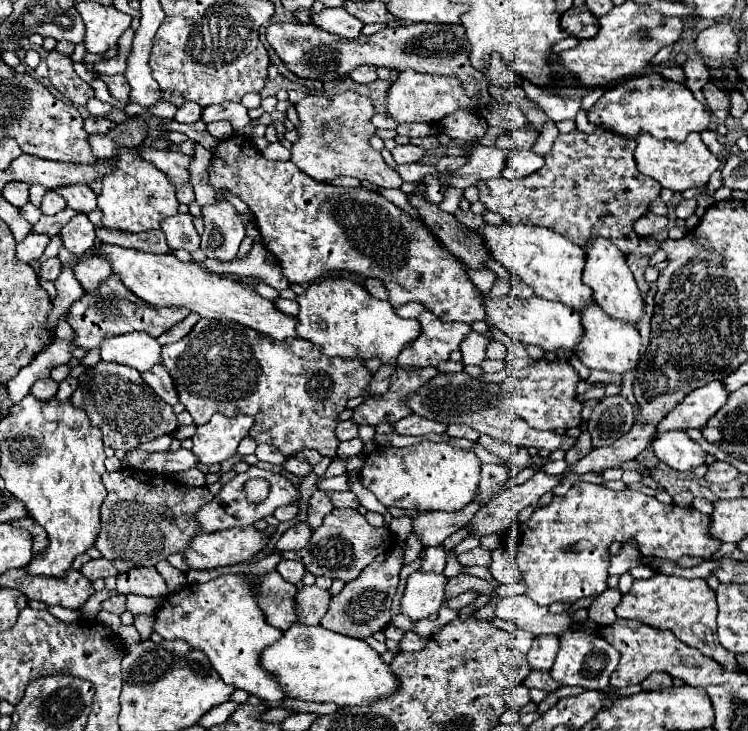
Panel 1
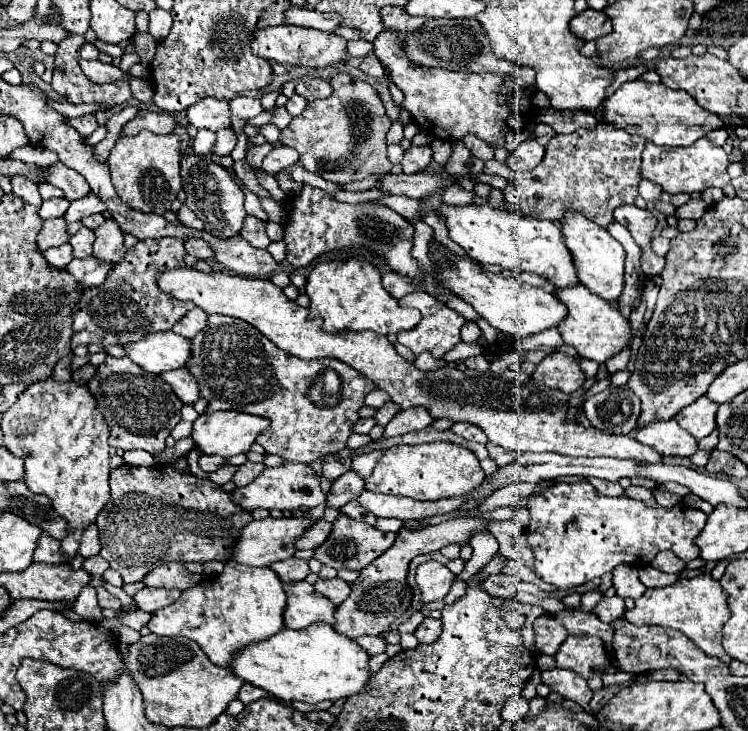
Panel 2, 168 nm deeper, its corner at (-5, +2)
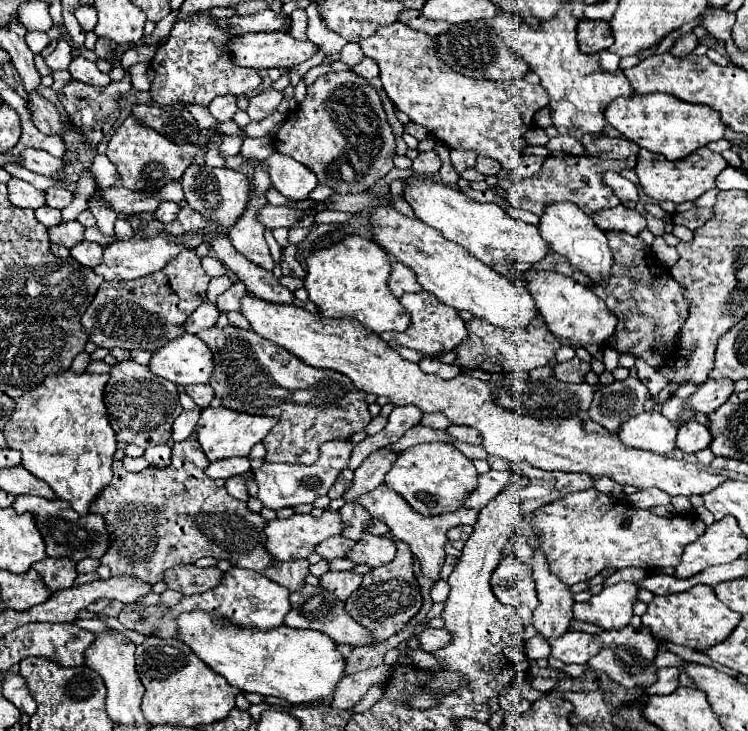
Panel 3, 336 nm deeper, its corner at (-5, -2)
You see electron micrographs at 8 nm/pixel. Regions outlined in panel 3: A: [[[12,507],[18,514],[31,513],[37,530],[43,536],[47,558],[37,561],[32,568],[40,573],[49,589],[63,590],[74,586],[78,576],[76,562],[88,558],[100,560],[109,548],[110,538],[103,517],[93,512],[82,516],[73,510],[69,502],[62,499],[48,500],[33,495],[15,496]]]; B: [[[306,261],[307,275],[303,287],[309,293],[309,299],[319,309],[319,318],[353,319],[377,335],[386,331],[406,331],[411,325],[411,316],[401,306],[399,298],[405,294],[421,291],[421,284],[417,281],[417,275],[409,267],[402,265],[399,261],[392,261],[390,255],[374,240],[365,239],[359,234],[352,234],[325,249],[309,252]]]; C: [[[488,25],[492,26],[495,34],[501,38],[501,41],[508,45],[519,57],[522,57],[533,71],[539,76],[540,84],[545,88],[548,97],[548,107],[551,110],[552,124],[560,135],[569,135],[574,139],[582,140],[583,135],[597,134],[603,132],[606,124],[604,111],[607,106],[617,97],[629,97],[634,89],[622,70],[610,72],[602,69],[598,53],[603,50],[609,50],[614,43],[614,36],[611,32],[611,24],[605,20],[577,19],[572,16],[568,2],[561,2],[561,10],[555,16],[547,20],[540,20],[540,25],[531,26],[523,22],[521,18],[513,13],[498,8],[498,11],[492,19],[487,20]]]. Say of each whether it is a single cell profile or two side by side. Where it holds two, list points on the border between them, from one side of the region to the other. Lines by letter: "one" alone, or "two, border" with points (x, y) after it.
A: two, border (47, 556), (68, 556), (76, 561)
B: two, border (391, 260), (390, 273), (386, 284), (398, 298)
C: two, border (579, 20), (575, 35), (578, 47), (583, 52), (597, 54)

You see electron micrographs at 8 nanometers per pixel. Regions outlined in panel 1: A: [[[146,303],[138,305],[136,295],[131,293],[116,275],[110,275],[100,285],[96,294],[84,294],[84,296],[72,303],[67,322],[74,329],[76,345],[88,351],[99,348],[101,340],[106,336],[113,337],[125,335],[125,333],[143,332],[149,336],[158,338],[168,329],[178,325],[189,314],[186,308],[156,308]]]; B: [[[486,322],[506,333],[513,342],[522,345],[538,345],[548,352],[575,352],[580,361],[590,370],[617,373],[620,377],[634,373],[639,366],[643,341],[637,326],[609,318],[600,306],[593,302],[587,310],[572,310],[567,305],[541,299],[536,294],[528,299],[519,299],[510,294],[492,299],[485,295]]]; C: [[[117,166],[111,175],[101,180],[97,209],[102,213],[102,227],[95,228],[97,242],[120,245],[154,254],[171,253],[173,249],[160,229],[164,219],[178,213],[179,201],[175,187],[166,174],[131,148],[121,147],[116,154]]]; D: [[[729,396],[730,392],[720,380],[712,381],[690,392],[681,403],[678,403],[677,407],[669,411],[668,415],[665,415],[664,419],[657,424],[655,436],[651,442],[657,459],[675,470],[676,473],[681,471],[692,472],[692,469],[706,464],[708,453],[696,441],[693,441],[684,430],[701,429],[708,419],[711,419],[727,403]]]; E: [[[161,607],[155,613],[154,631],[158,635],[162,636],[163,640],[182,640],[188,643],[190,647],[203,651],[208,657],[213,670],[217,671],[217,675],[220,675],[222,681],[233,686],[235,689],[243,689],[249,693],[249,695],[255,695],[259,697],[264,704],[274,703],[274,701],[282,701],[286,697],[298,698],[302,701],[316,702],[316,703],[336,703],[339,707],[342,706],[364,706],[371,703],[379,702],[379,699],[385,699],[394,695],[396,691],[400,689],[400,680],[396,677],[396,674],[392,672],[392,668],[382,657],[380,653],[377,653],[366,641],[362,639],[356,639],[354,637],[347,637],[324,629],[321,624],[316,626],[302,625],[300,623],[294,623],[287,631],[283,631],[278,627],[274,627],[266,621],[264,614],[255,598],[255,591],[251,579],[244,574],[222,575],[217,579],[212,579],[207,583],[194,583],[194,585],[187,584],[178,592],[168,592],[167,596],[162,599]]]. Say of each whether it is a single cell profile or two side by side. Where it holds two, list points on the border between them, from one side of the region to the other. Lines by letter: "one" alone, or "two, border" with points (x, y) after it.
A: one
B: two, border (581, 312), (583, 336), (582, 340), (575, 347), (575, 351)
C: two, border (102, 226), (128, 232), (141, 232), (158, 228)
D: two, border (683, 430), (667, 430), (655, 436)
E: two, border (283, 631), (277, 641), (261, 653), (259, 659), (275, 676), (287, 696)

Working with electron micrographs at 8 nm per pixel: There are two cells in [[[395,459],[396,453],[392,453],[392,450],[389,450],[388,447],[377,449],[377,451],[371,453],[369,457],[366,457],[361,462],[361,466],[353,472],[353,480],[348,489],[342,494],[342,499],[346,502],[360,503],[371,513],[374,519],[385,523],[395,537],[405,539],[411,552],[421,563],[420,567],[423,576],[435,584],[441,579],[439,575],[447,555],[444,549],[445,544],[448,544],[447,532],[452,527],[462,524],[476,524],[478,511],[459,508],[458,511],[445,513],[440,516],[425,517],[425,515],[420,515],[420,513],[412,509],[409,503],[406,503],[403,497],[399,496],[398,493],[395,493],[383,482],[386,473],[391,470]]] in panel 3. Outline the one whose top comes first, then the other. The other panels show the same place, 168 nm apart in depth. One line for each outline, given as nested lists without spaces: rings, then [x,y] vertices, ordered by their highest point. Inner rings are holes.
[[[388,447],[377,449],[366,457],[361,466],[353,472],[353,480],[348,489],[342,494],[342,499],[346,502],[356,502],[356,499],[376,489],[377,486],[384,484],[383,480],[391,470],[396,453],[392,453]]]
[[[381,484],[373,491],[365,493],[365,495],[356,499],[356,502],[363,505],[374,519],[385,523],[395,537],[405,539],[411,552],[421,563],[420,567],[423,576],[434,584],[441,579],[439,575],[447,555],[444,547],[445,544],[448,544],[447,532],[449,532],[449,529],[462,524],[474,525],[478,519],[478,511],[465,508],[459,508],[458,511],[445,513],[440,516],[425,517],[425,515],[420,515],[420,513],[413,510],[403,497],[399,496],[398,493],[395,493],[385,484]]]

